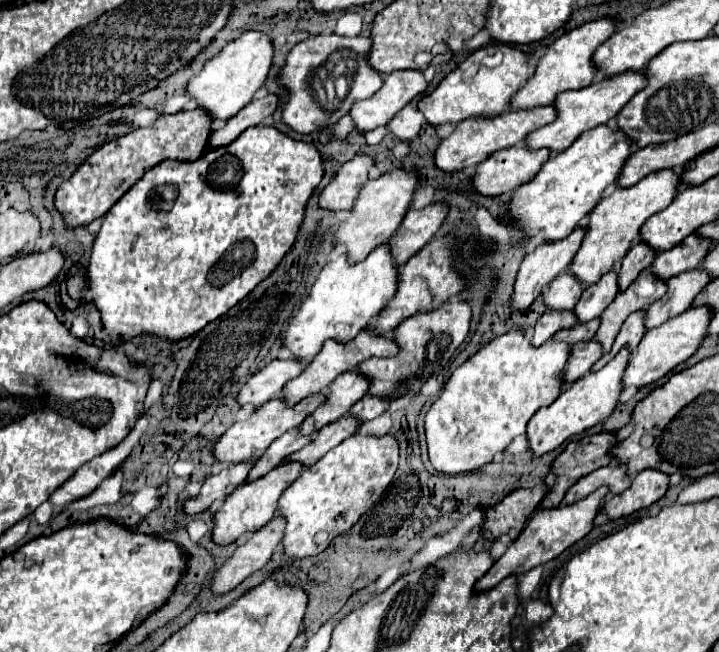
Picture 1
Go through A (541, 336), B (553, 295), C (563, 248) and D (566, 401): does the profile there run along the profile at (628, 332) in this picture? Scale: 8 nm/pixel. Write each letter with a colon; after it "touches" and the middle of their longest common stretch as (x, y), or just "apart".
A: apart
B: apart
C: apart
D: touches (618, 353)

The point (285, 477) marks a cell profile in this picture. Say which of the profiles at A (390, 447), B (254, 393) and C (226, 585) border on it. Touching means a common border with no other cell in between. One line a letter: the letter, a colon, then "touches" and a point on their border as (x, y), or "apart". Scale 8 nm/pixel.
A: touches (285, 489)
B: apart
C: touches (264, 525)

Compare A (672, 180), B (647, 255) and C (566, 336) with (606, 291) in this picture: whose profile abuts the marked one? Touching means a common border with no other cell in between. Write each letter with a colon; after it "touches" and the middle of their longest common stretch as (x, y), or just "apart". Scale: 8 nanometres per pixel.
A: touches (601, 277)
B: touches (617, 281)
C: touches (587, 321)

